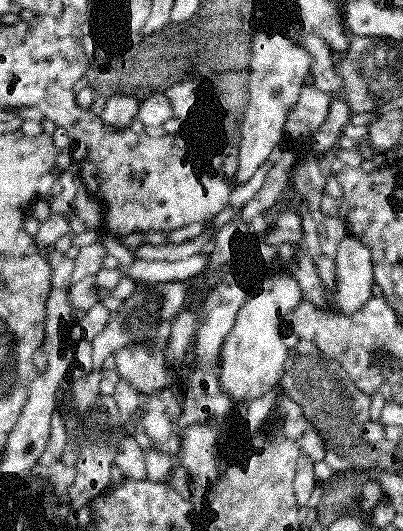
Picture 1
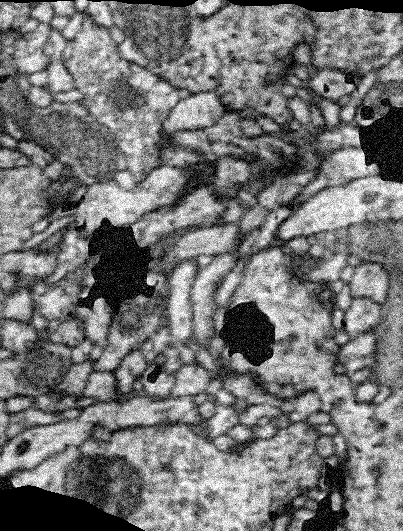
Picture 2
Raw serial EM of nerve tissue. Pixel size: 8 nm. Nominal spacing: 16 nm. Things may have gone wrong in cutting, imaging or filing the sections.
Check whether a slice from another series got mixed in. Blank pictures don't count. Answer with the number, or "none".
none

